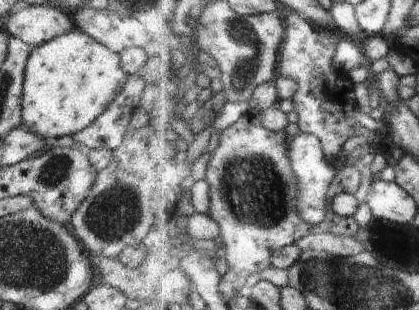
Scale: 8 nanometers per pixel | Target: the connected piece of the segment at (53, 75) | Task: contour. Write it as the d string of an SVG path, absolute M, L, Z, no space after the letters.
M79 28L37 47L30 54L22 88L22 124L50 143L90 126L123 90L127 80L120 56Z

